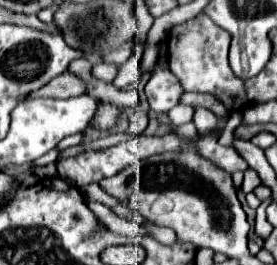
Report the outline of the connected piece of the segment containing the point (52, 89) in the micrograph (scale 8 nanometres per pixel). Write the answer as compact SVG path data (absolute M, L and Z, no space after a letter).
M70 71L62 73L60 77L52 79L48 85L32 93L30 97L56 97L56 99L66 99L66 97L76 97L84 93L84 81L80 81L76 75Z

